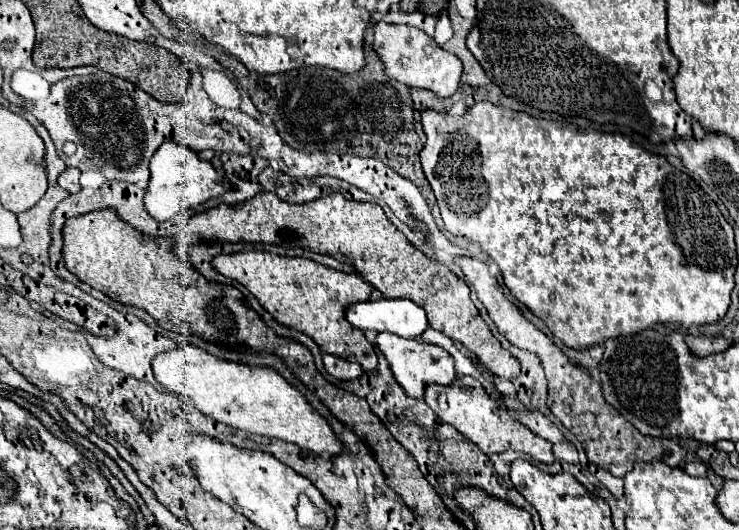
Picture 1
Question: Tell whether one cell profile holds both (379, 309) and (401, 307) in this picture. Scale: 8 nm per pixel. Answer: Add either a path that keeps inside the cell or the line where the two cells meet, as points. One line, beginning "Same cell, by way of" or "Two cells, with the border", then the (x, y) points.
Same cell, by way of (390, 306)

